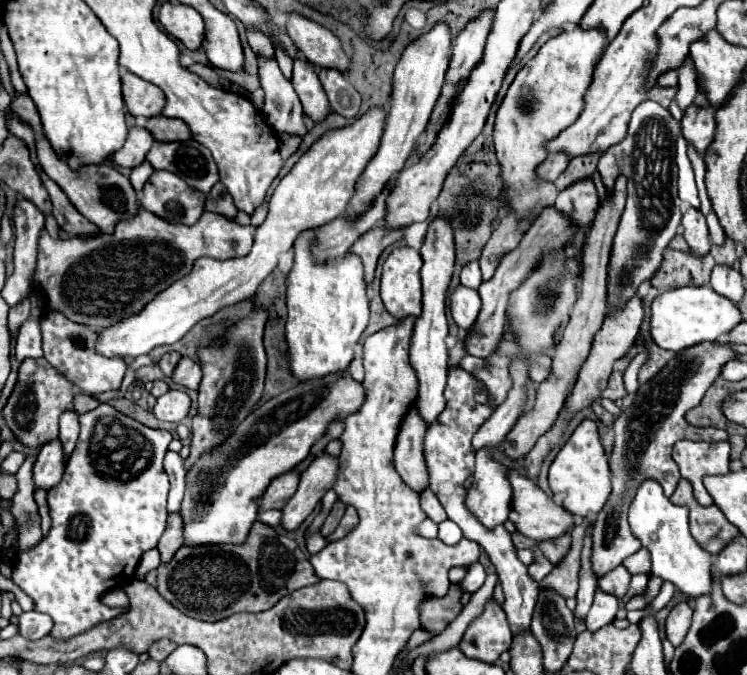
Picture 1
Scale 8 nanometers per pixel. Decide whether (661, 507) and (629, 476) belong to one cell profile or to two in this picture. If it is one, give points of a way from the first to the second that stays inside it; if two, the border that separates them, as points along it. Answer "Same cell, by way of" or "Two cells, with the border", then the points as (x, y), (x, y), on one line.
Two cells, with the border (635, 537), (628, 523), (628, 509), (631, 500), (635, 497), (638, 485), (645, 478), (653, 479), (661, 484), (664, 493), (669, 496)

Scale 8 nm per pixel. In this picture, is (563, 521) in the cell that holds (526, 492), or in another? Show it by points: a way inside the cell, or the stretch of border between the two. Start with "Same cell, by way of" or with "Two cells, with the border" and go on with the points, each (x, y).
Same cell, by way of (542, 509)

